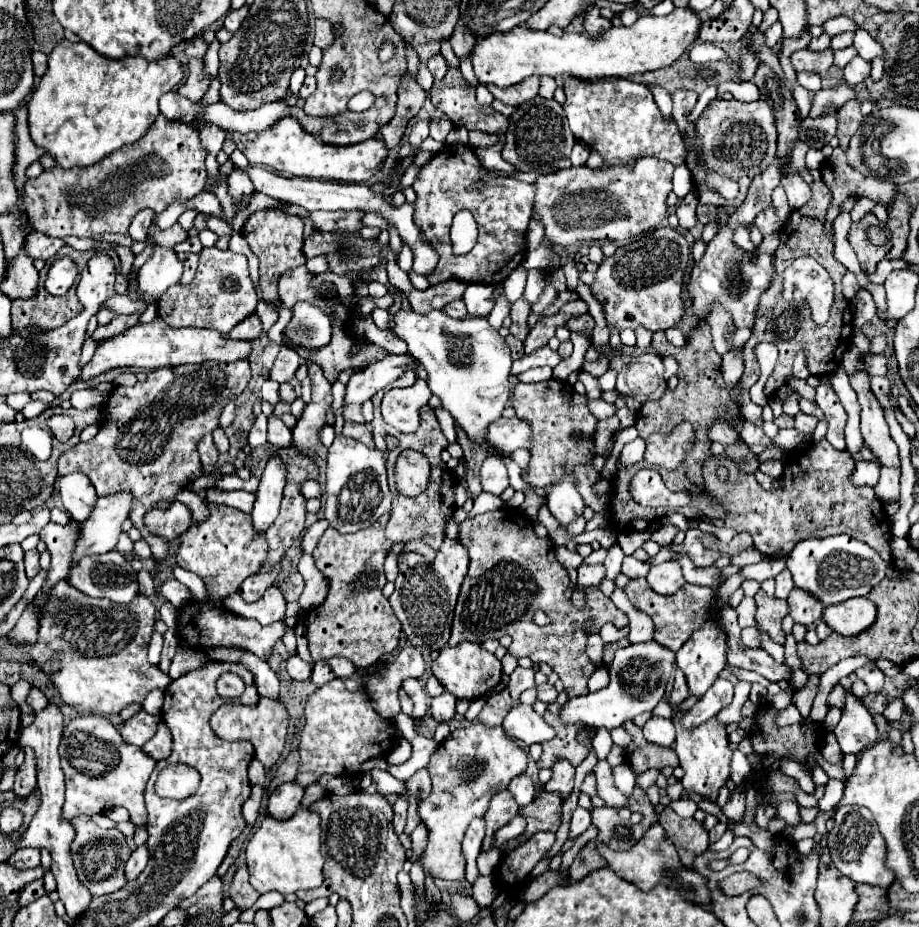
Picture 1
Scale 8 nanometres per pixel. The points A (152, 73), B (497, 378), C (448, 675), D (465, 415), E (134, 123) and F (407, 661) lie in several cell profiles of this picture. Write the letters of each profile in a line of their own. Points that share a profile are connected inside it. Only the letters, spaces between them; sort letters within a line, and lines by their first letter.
A E
B D
C
F

